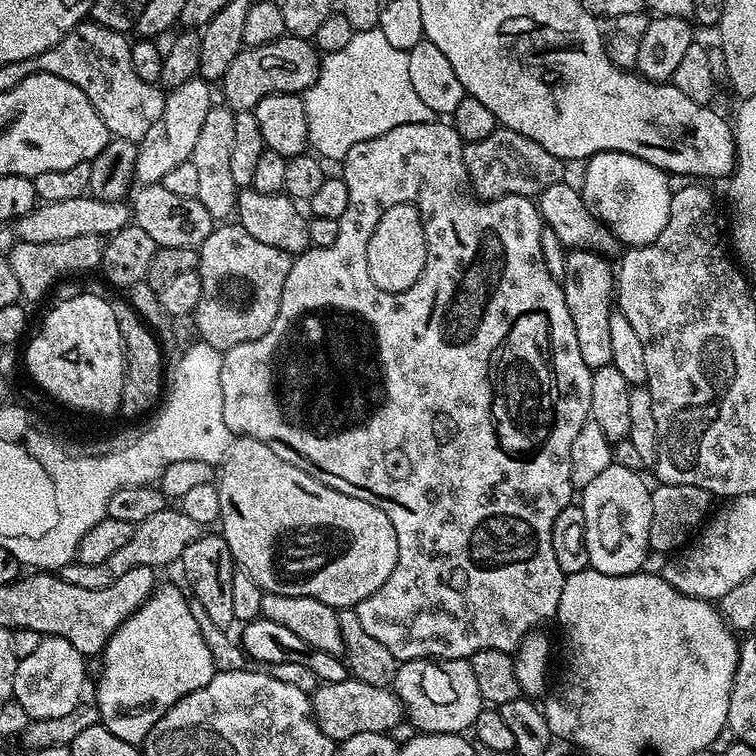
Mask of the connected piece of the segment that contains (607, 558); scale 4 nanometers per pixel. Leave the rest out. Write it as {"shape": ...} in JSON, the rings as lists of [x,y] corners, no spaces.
{"shape":[[[613,462],[590,486],[582,489],[582,507],[586,518],[586,550],[591,571],[610,574],[611,576],[631,576],[645,567],[644,559],[650,556],[648,535],[650,534],[650,498],[649,485],[644,485],[645,477],[638,472],[631,472]]]}

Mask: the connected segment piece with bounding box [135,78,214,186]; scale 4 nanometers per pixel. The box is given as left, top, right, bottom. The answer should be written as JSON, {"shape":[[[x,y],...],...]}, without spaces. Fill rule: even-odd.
{"shape":[[[197,78],[182,82],[167,93],[162,118],[138,144],[140,153],[136,159],[137,185],[160,183],[162,178],[166,178],[166,173],[178,166],[178,162],[191,157],[194,142],[198,142],[198,133],[202,130],[202,121],[206,119],[206,114],[214,103],[214,97],[208,88],[211,88],[209,81]]]}

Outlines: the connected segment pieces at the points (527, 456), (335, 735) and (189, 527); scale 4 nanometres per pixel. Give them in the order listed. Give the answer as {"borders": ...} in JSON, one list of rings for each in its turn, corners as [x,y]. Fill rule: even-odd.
{"borders":[[[[402,125],[398,128],[400,132],[394,130],[388,132],[388,140],[382,138],[382,142],[376,142],[376,138],[370,138],[366,142],[358,142],[354,146],[350,146],[350,150],[344,155],[342,161],[342,167],[344,167],[342,175],[346,182],[346,190],[350,190],[350,206],[346,206],[346,214],[342,214],[339,221],[340,229],[338,230],[338,238],[334,240],[334,246],[309,247],[299,253],[293,259],[290,274],[286,274],[286,286],[282,286],[278,315],[274,318],[270,330],[266,330],[266,334],[262,334],[262,338],[242,342],[223,353],[222,418],[226,418],[226,426],[233,434],[249,436],[270,446],[270,450],[274,450],[274,454],[278,454],[278,458],[282,458],[282,462],[290,462],[290,466],[298,466],[298,470],[306,470],[306,474],[310,474],[310,478],[322,482],[328,488],[338,490],[342,494],[350,494],[350,498],[362,498],[362,502],[370,502],[370,506],[378,506],[378,510],[382,510],[382,514],[386,514],[386,518],[390,518],[396,536],[400,540],[398,562],[394,566],[390,578],[386,578],[386,582],[382,582],[382,586],[373,596],[357,604],[355,610],[364,629],[377,642],[382,642],[382,646],[386,646],[386,650],[390,650],[390,654],[394,654],[397,662],[433,658],[437,660],[468,660],[478,650],[502,650],[515,653],[516,649],[520,647],[521,640],[529,632],[537,626],[543,625],[540,624],[543,620],[549,619],[551,621],[555,617],[556,608],[562,598],[562,586],[566,577],[558,566],[558,558],[554,558],[552,531],[554,530],[554,518],[558,518],[558,514],[563,508],[573,503],[574,500],[574,496],[572,496],[574,489],[570,478],[570,446],[573,444],[575,436],[578,435],[578,430],[582,430],[582,426],[590,418],[590,386],[592,385],[593,369],[588,368],[586,362],[582,362],[582,354],[578,351],[578,337],[574,334],[574,321],[570,318],[570,306],[564,304],[564,290],[561,281],[554,279],[548,273],[547,266],[544,265],[542,230],[545,223],[540,218],[539,207],[527,196],[500,196],[496,200],[482,200],[472,194],[454,194],[450,190],[438,190],[438,188],[432,190],[428,196],[422,198],[422,206],[416,206],[416,209],[420,211],[420,217],[424,219],[424,233],[428,247],[426,266],[422,270],[422,274],[418,274],[418,281],[413,281],[412,284],[408,284],[408,287],[399,289],[386,289],[383,285],[378,286],[375,283],[375,277],[366,266],[366,250],[370,246],[370,234],[374,234],[374,226],[378,226],[378,212],[384,212],[378,206],[378,202],[384,204],[384,196],[388,194],[388,188],[392,188],[392,168],[400,168],[398,160],[404,160],[404,156],[400,156],[400,152],[406,152],[406,160],[418,158],[418,168],[420,168],[420,172],[426,172],[426,176],[440,176],[440,168],[448,168],[448,164],[440,164],[440,156],[436,156],[436,152],[432,152],[432,148],[428,148],[428,156],[424,156],[424,152],[420,152],[420,144],[416,144],[416,140],[420,140],[420,136],[424,136],[424,140],[428,140],[428,128],[424,128],[424,132],[420,132],[420,128],[417,126],[405,128]]],[[[355,678],[343,680],[342,683],[323,683],[313,693],[311,701],[319,728],[333,742],[360,733],[387,733],[404,718],[400,700],[389,689],[370,686]]],[[[169,506],[158,510],[158,514],[146,518],[146,522],[135,525],[130,542],[126,542],[126,546],[122,546],[118,554],[110,554],[106,562],[101,564],[73,562],[59,569],[58,574],[74,586],[86,586],[86,590],[98,590],[110,586],[118,578],[122,578],[126,570],[134,570],[138,566],[150,566],[154,570],[160,570],[163,564],[175,565],[182,552],[186,550],[186,546],[190,546],[190,542],[194,542],[200,535],[202,535],[202,525],[192,521],[191,518],[186,518],[186,514],[180,511],[179,507]]]]}

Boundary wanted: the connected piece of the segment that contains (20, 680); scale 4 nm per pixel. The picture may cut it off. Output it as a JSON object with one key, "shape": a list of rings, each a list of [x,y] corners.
{"shape":[[[44,636],[41,644],[33,652],[19,657],[12,695],[15,703],[26,710],[32,720],[60,718],[62,714],[70,714],[82,703],[80,696],[84,692],[85,657],[66,638],[61,636]]]}

